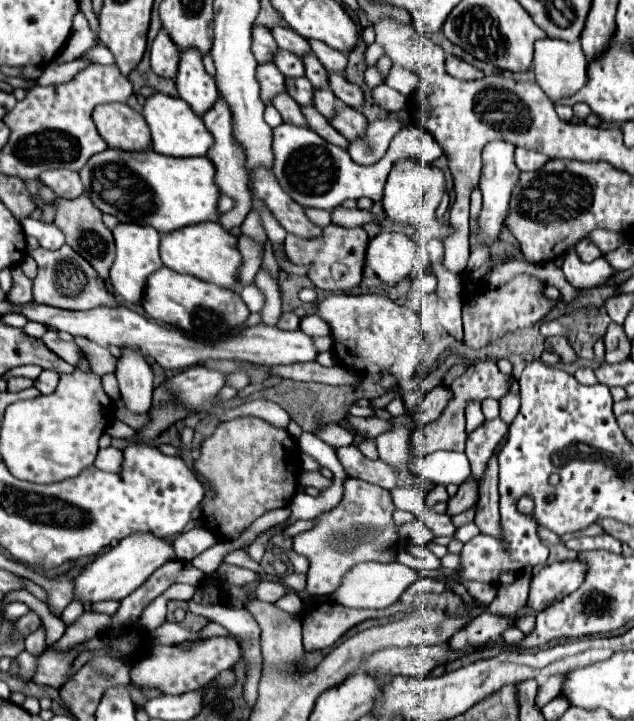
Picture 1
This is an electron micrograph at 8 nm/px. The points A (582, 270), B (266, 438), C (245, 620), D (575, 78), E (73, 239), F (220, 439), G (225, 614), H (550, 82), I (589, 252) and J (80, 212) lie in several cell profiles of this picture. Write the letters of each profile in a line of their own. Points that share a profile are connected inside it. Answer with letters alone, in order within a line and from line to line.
A
B F
C G
D H
E J
I

